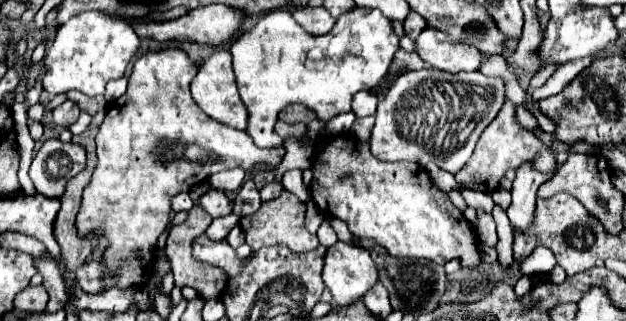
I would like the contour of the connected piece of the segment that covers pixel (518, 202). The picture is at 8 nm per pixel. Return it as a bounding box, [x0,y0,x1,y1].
[506,164,554,232]

